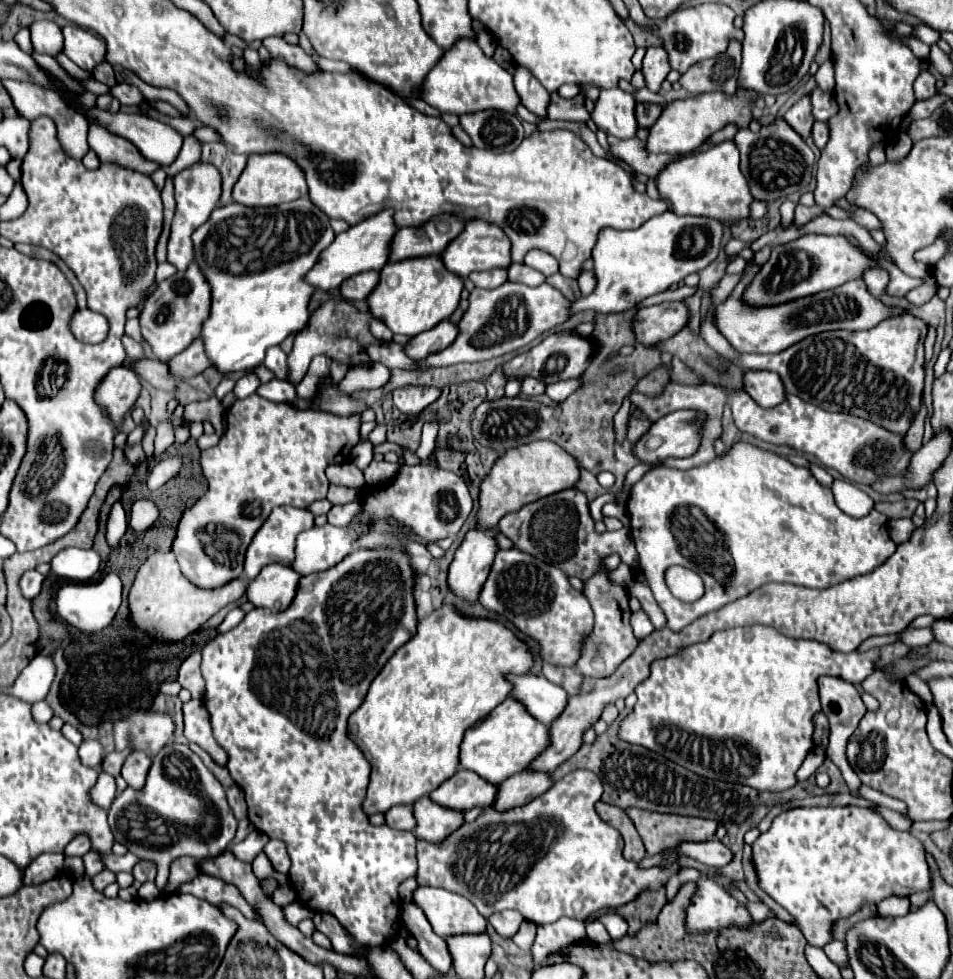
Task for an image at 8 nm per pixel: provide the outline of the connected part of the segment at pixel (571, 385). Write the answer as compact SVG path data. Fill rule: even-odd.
M565 379L565 381L559 381L559 383L547 385L547 395L549 395L553 401L561 403L561 401L565 401L571 393L575 393L577 389L581 389L581 385L583 385L581 379Z

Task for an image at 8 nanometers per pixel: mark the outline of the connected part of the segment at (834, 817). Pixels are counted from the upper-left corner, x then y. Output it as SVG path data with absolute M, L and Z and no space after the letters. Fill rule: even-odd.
M801 807L801 809L789 809L789 811L781 813L779 817L775 817L771 829L767 833L763 833L753 843L753 855L755 855L755 869L757 869L759 885L763 887L763 891L769 893L779 905L783 905L797 919L797 927L805 935L807 943L811 943L815 947L823 947L825 943L829 943L831 941L831 925L833 925L833 921L841 919L841 917L849 917L851 913L855 913L863 905L863 901L879 903L879 901L883 901L885 897L891 897L891 895L907 897L907 895L911 895L915 891L926 891L930 888L930 875L923 844L912 836L909 831L891 829L889 823L877 811L863 809L863 807Z

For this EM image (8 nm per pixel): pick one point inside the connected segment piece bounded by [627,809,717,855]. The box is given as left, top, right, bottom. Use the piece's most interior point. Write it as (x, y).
(659, 832)

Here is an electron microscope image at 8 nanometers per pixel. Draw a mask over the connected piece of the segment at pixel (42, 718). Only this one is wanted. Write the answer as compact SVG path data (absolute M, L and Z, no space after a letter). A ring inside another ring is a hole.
M39 701L33 705L33 717L39 723L47 723L53 717L53 709L47 705L47 701Z

